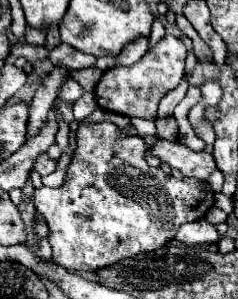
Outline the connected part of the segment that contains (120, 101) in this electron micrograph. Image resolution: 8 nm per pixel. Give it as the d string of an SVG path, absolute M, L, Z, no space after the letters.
M164 36L134 66L130 66L130 68L114 66L102 74L102 78L94 90L98 106L102 110L120 112L130 118L138 116L138 118L146 118L146 120L156 120L156 116L158 116L156 110L158 110L160 98L164 94L168 94L170 90L174 90L184 76L184 60L186 60L186 46L174 36Z

